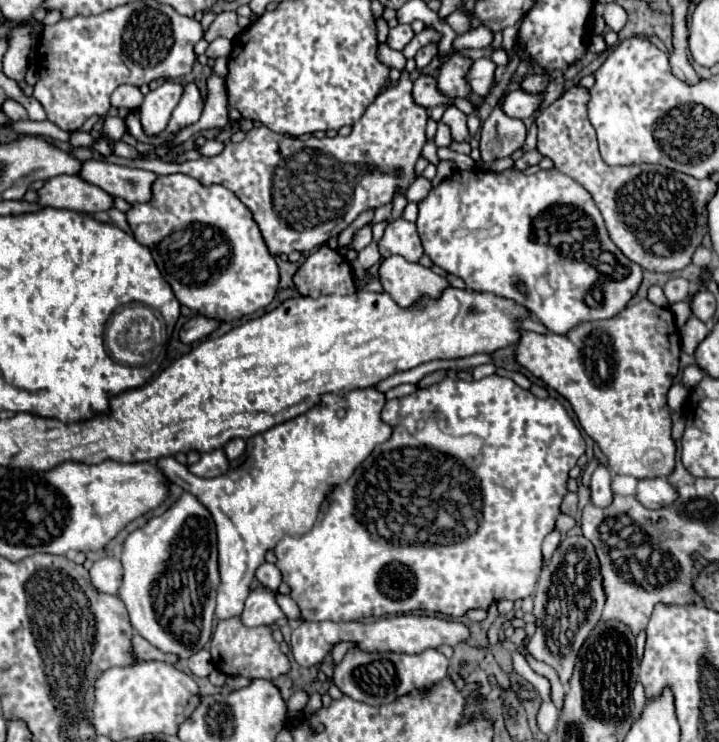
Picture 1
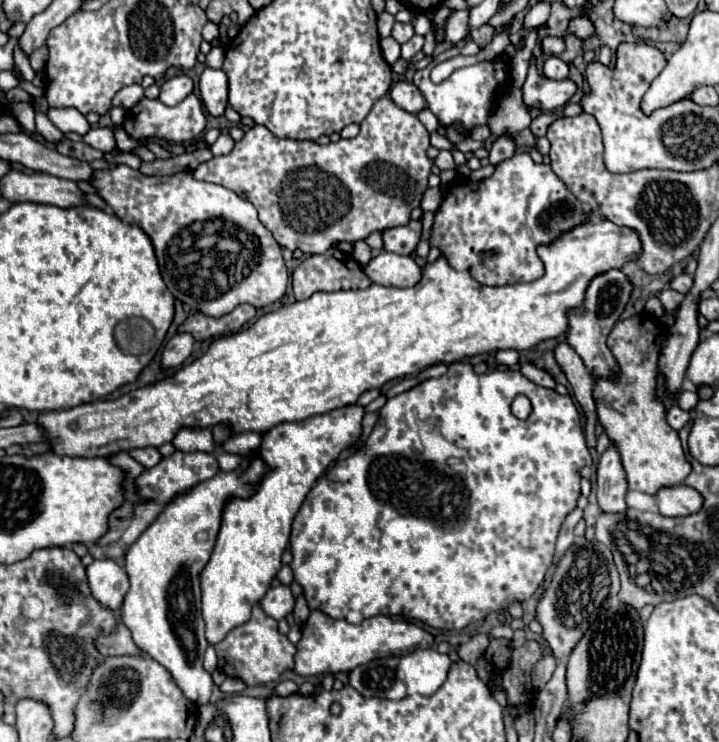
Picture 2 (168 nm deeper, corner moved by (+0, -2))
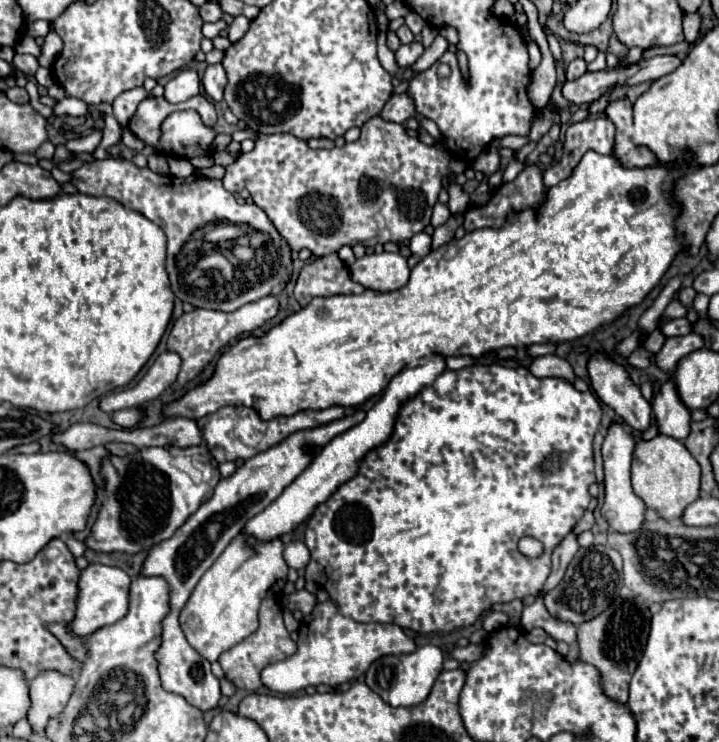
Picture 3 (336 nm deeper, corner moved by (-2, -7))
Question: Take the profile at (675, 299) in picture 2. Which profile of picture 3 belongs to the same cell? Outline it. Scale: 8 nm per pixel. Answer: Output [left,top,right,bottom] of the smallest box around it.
[677,288,697,316]

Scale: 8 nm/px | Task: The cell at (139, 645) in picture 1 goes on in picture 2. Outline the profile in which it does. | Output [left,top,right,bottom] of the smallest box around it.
[95,623,141,655]

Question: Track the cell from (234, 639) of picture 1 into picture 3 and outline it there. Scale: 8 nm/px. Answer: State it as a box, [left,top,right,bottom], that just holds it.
[219,598,295,692]

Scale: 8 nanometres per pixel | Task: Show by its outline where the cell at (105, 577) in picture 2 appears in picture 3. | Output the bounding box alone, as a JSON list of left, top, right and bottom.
[71,564,131,636]

